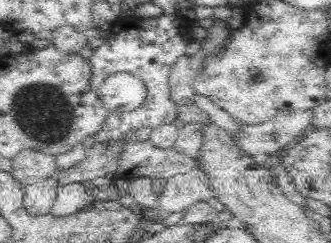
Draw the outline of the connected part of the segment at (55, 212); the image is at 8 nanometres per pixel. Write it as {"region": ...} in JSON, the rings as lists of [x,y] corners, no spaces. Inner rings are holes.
{"region":[[[81,183],[59,186],[53,208],[48,215],[53,218],[67,218],[76,215],[79,207],[87,205],[93,198],[94,195],[89,194],[89,191],[91,191],[91,186],[85,188]]]}

